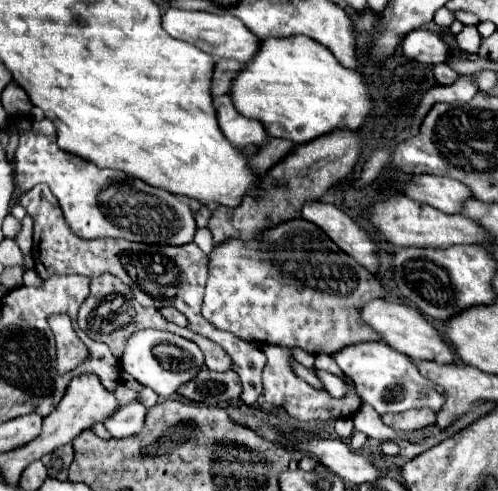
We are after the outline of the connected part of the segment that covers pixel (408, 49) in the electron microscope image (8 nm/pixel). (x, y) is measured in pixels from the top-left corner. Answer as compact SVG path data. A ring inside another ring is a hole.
M412 30L404 42L402 52L408 60L414 60L422 66L434 66L438 62L446 62L448 58L448 44L436 30Z

